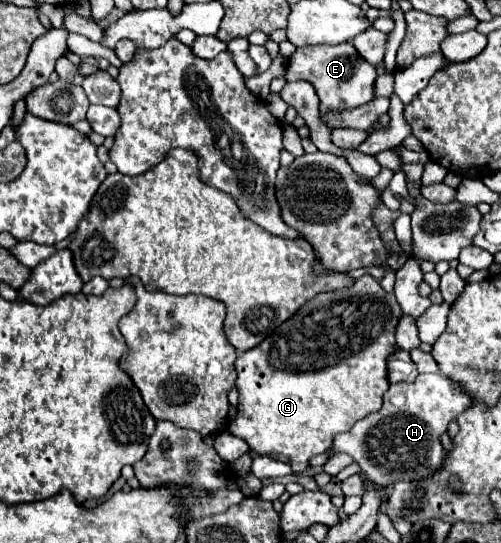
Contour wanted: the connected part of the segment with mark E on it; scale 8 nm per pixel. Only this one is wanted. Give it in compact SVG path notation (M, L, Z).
M340 43L340 45L306 45L298 47L292 57L288 59L288 71L286 81L310 81L320 97L320 113L332 111L332 109L348 109L368 103L374 95L374 79L376 69L374 65L368 65L352 43Z

